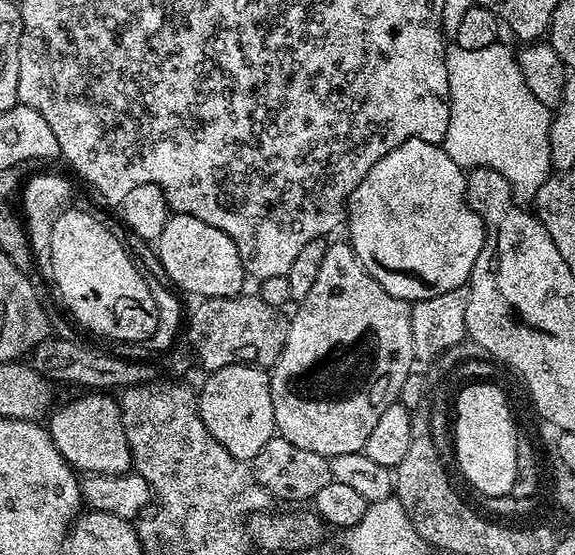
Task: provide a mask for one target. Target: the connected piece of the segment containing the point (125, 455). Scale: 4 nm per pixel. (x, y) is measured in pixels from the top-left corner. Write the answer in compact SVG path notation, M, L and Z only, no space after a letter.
M107 392L80 394L83 394L80 398L71 398L64 406L56 405L50 411L49 429L53 444L57 444L57 452L61 452L61 456L65 456L68 464L79 472L128 473L133 463L123 420L119 417L118 401Z

